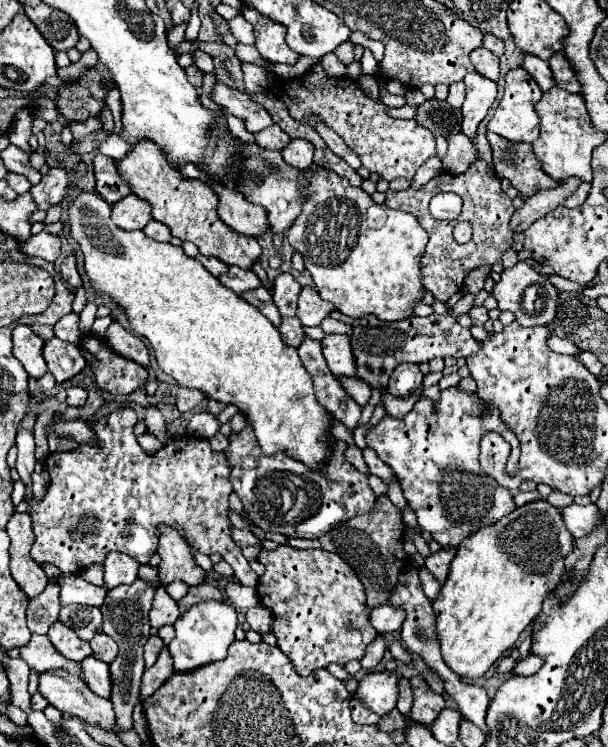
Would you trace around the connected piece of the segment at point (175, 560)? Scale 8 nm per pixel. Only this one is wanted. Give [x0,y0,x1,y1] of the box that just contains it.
[159,528,205,586]

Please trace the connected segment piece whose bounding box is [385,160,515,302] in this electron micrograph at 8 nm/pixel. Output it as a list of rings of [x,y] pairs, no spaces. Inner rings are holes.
[[[477,160],[465,174],[453,176],[453,174],[443,172],[443,174],[435,176],[433,180],[429,180],[419,190],[413,190],[413,188],[407,188],[403,192],[389,190],[385,204],[389,208],[413,214],[419,220],[419,224],[427,230],[429,244],[427,244],[423,260],[421,260],[421,276],[423,276],[421,282],[427,290],[431,290],[431,294],[437,300],[443,300],[443,302],[447,302],[453,294],[457,294],[463,288],[463,282],[471,270],[497,264],[503,258],[503,254],[511,248],[511,242],[513,242],[513,230],[509,226],[511,216],[515,214],[513,202],[501,190],[501,180],[495,176],[495,172],[489,168],[489,164],[485,160]],[[439,192],[455,192],[457,196],[461,196],[463,214],[457,220],[439,222],[439,220],[433,220],[431,214],[427,212],[429,200]],[[463,220],[471,222],[473,238],[467,244],[457,244],[453,238],[453,228],[457,222],[463,222]]]

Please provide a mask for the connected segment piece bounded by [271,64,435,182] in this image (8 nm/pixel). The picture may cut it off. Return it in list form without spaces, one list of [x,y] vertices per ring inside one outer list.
[[[317,64],[311,72],[283,80],[271,80],[271,92],[279,100],[283,100],[291,112],[291,116],[299,122],[305,122],[311,114],[317,114],[329,128],[333,128],[345,144],[361,158],[361,164],[379,174],[383,180],[407,178],[413,180],[415,172],[435,156],[435,136],[427,128],[419,126],[415,120],[395,120],[387,116],[385,106],[373,102],[365,96],[357,82],[351,78],[331,78],[323,72],[321,64]]]

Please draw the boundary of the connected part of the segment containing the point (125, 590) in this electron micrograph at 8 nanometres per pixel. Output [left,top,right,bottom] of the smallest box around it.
[101,580,155,730]

